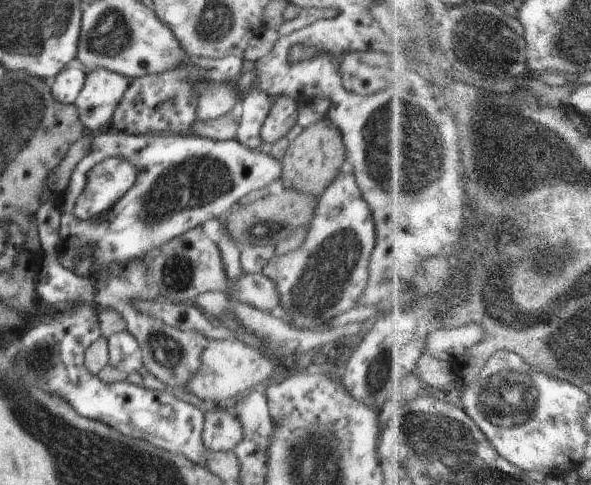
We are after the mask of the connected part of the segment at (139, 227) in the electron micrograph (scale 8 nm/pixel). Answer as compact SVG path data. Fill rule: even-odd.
M106 132L100 134L93 138L91 142L89 151L87 155L76 165L76 168L72 171L70 184L67 186L67 189L64 193L64 201L60 204L59 212L61 214L61 223L59 227L59 238L55 246L56 254L58 260L62 266L68 268L68 270L74 271L75 266L72 264L74 259L76 259L86 246L91 249L89 256L91 257L91 265L89 266L89 272L91 273L90 280L98 280L98 276L102 275L105 271L108 271L111 268L111 265L119 265L120 267L126 267L131 261L140 261L144 259L147 261L147 254L157 253L158 249L162 248L164 244L168 241L171 241L173 238L182 236L186 231L192 230L193 228L200 227L206 220L223 220L233 209L234 201L245 197L248 192L256 191L258 189L264 189L268 187L274 187L278 185L280 176L281 176L281 166L282 164L271 157L266 153L264 149L255 151L254 149L249 149L248 147L242 146L237 140L230 139L225 141L216 141L215 139L210 138L208 134L197 137L194 133L166 133L162 135L131 135L130 133L123 132ZM110 157L122 157L131 162L136 171L136 178L134 184L126 191L126 194L119 198L116 201L116 204L111 208L109 215L103 220L99 221L98 219L94 220L80 220L73 211L72 203L76 200L77 196L81 192L82 188L85 186L87 172L98 162L106 160Z

